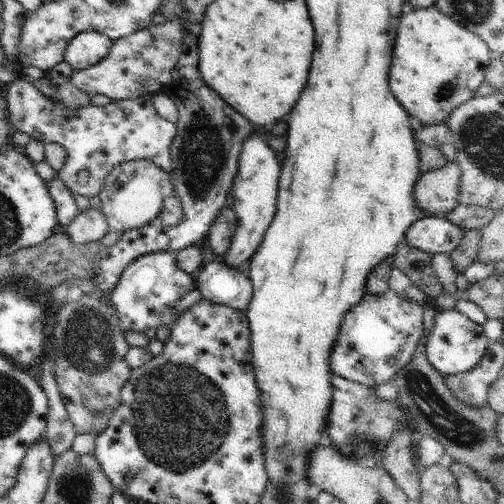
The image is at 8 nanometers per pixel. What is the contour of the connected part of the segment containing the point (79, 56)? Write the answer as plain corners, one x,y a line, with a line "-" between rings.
82,31
69,41
63,60
74,71
87,69
104,60
112,45
113,41
101,32

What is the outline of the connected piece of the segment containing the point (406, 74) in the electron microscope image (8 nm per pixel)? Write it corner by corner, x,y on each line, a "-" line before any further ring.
434,4
432,8
428,7
428,10
412,10
410,14
400,18
388,80
390,90
394,92
396,100
404,106
404,110
410,116
416,116
423,126
440,125
447,122
449,114
455,108
468,102
476,94
476,90
485,80
485,72
492,56
484,40
443,15

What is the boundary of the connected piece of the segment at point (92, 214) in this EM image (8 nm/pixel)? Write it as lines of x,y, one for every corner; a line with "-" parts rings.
90,207
84,211
79,210
63,231
71,238
73,245
82,246
87,242
101,241
110,228
102,211

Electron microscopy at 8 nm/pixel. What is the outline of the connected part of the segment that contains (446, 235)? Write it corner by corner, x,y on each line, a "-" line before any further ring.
426,216
412,223
406,234
405,244
430,254
449,254
458,246
464,228
442,217

